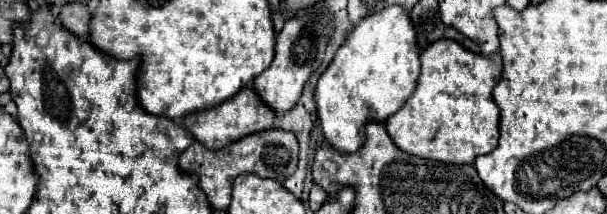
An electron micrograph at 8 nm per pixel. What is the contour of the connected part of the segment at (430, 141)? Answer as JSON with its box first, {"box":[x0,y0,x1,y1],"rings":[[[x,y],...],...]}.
{"box":[384,40,502,164],"rings":[[[438,40],[436,44],[430,44],[422,56],[422,72],[416,84],[414,94],[406,100],[406,104],[392,114],[384,126],[386,132],[392,136],[394,144],[412,156],[430,158],[438,162],[452,162],[452,164],[472,164],[476,156],[488,154],[498,144],[500,134],[500,108],[492,100],[492,88],[500,82],[502,72],[502,58],[498,54],[494,56],[480,56],[466,48],[462,48],[454,40]]]}

